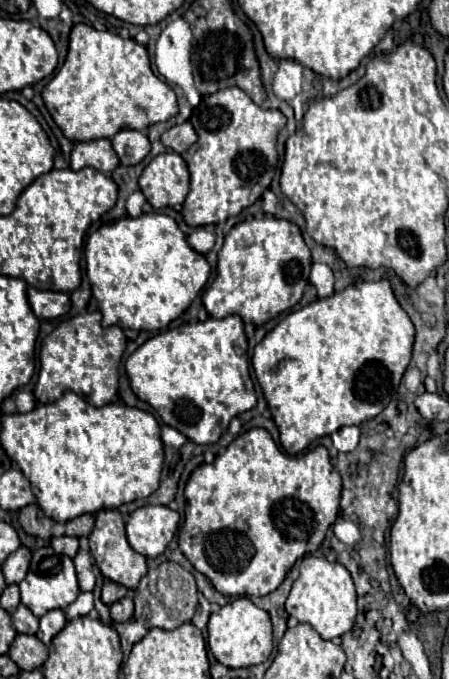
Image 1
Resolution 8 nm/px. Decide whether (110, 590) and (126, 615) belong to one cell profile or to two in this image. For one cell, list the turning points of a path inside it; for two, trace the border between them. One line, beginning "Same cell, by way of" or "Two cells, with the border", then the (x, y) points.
Two cells, with the border (109, 606), (113, 605), (116, 601), (123, 599), (125, 596), (127, 596), (127, 594), (131, 593)

